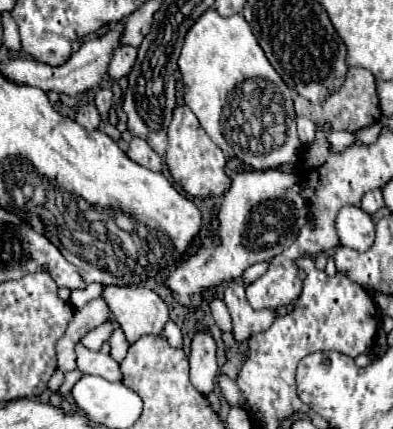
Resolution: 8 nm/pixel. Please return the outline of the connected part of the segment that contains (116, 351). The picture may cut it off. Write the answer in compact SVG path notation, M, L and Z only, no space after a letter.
M117 328L117 330L111 334L109 344L111 344L111 356L113 356L117 362L121 362L121 360L127 356L127 348L129 348L129 342L125 340L125 334L121 332L121 328Z

